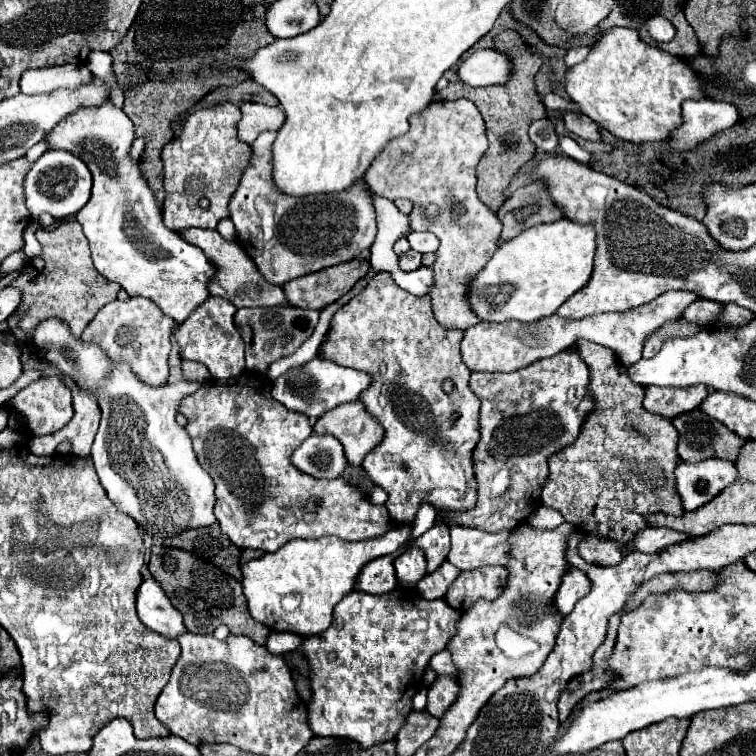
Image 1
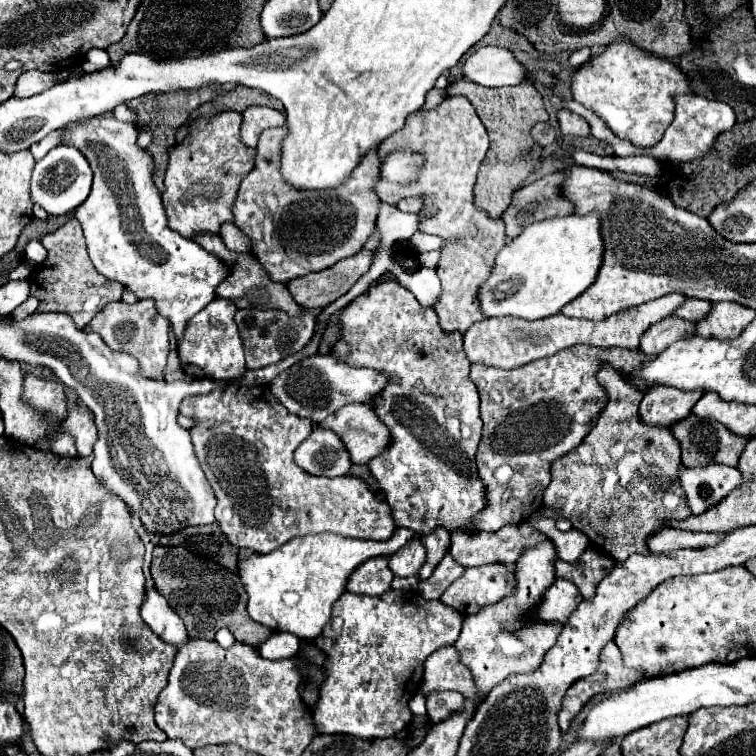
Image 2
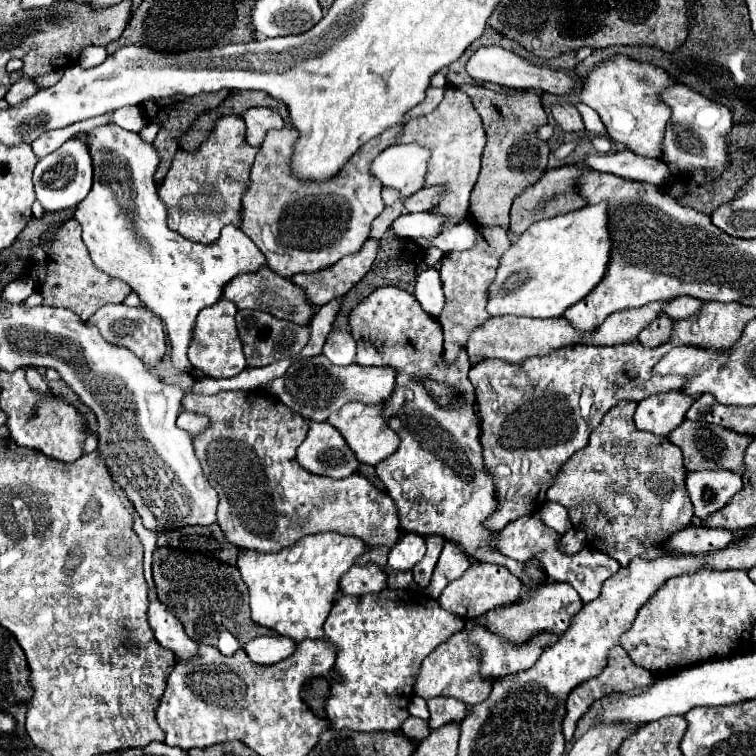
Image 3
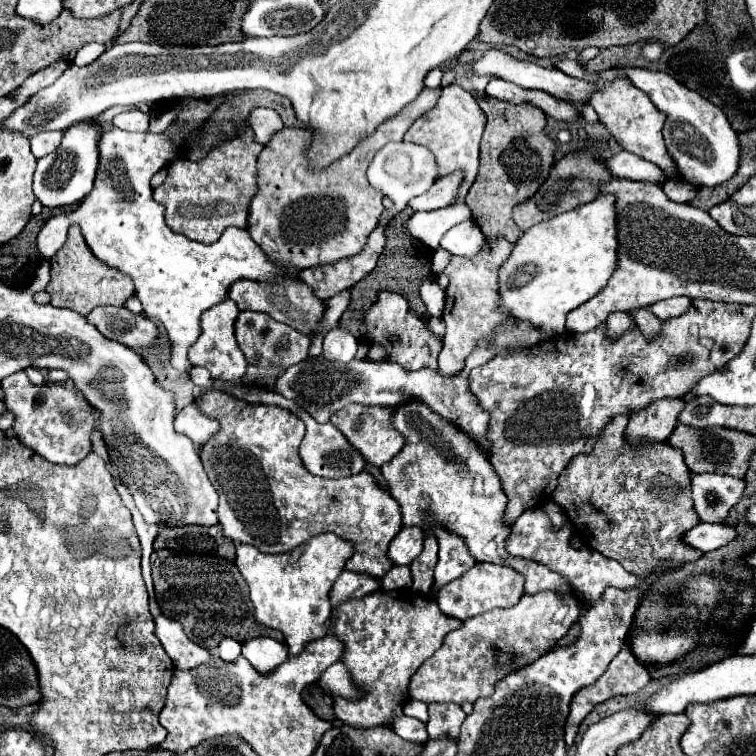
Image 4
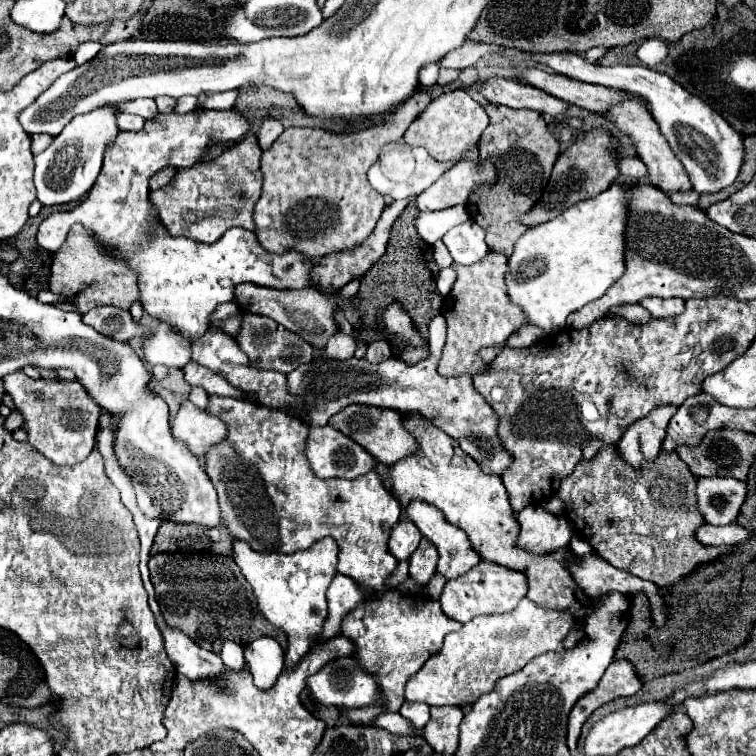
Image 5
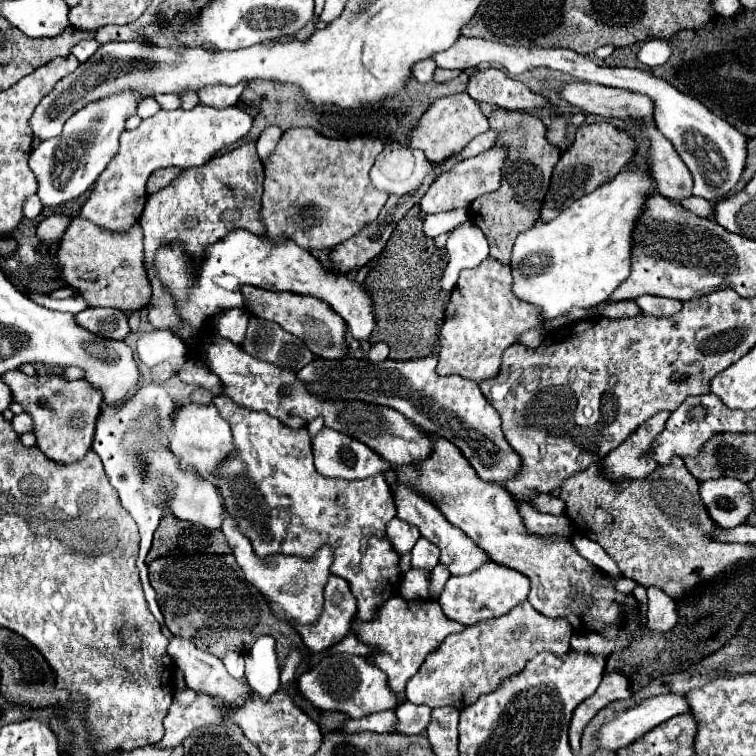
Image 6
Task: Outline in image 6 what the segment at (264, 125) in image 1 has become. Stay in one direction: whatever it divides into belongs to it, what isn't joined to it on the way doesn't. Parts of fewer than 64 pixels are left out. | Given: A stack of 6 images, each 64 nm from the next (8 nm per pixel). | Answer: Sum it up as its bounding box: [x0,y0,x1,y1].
[256,126,282,160]

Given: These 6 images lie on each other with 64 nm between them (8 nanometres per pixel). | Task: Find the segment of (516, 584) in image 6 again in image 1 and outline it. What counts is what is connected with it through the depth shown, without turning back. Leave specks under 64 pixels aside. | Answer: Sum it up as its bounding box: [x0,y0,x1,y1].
[444,566,508,612]

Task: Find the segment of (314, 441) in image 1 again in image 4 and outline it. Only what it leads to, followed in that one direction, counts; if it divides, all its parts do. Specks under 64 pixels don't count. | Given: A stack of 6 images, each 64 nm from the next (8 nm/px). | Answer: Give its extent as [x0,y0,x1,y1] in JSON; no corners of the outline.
[286,400,366,478]

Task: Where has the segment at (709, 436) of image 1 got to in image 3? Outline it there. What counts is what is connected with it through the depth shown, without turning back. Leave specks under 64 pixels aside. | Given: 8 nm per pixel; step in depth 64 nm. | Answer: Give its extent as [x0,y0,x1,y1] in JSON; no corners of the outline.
[668,420,752,474]

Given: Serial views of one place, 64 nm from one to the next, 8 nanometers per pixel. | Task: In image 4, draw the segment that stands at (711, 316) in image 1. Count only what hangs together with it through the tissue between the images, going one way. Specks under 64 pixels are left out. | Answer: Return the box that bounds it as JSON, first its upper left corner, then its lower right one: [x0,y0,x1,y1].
[650,298,692,320]

